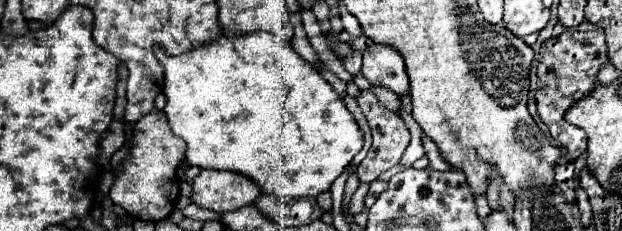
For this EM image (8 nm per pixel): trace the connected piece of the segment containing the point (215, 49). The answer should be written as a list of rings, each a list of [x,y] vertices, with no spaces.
[[[254,32],[248,36],[236,36],[236,38],[228,38],[228,36],[220,36],[218,40],[214,40],[212,44],[204,46],[204,48],[194,48],[192,52],[186,52],[182,56],[166,56],[162,48],[156,46],[156,58],[164,68],[166,80],[164,80],[164,94],[168,98],[164,114],[168,118],[170,128],[176,132],[176,136],[180,136],[186,144],[186,160],[192,166],[198,168],[214,168],[214,170],[228,170],[228,172],[238,172],[242,176],[248,176],[252,182],[258,184],[258,188],[262,190],[262,194],[276,194],[278,198],[306,198],[306,196],[318,196],[326,190],[330,190],[332,182],[344,172],[344,168],[352,162],[352,158],[362,150],[364,146],[364,138],[362,132],[354,120],[354,116],[348,112],[348,108],[342,104],[340,96],[336,94],[336,90],[320,76],[320,72],[310,66],[308,62],[304,62],[294,48],[290,46],[290,42],[282,42],[278,40],[274,34],[268,32]]]

